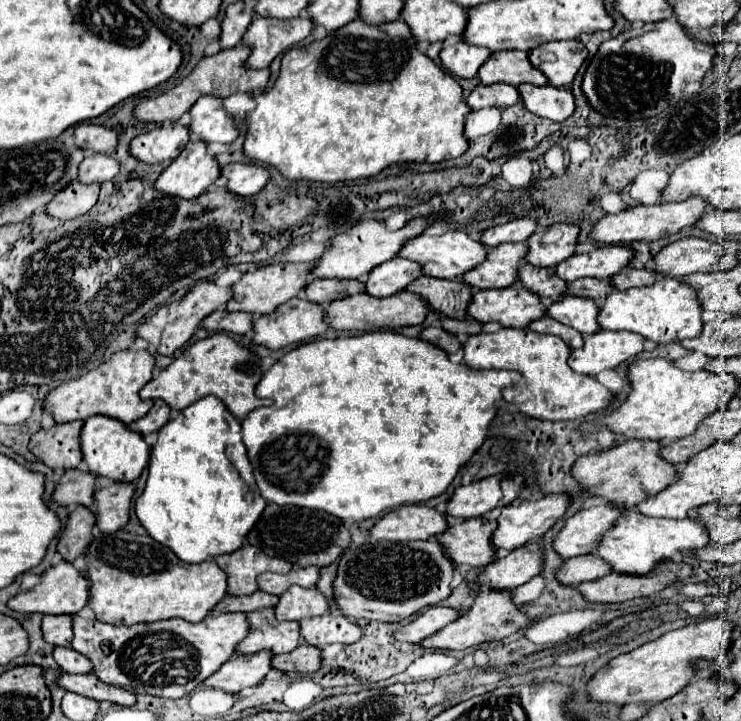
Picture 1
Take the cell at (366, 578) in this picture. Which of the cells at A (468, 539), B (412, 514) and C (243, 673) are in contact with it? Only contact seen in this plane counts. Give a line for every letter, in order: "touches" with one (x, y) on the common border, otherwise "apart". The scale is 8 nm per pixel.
A: touches (445, 551)
B: touches (402, 541)
C: apart

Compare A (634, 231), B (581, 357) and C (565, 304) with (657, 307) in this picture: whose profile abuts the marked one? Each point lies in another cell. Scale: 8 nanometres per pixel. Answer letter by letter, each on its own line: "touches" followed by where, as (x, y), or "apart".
A: apart
B: touches (625, 330)
C: touches (598, 316)

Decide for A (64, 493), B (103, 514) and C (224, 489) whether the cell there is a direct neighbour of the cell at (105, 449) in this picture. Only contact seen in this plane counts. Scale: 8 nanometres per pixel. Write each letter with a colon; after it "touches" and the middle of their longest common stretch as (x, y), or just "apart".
A: touches (93, 473)
B: touches (124, 481)
C: touches (149, 457)

